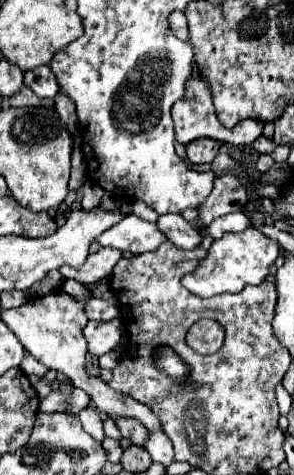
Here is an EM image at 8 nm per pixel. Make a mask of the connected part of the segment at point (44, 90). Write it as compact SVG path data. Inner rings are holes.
M48 65L36 67L32 71L24 73L24 83L38 95L38 97L56 97L58 83L52 75L52 69Z

